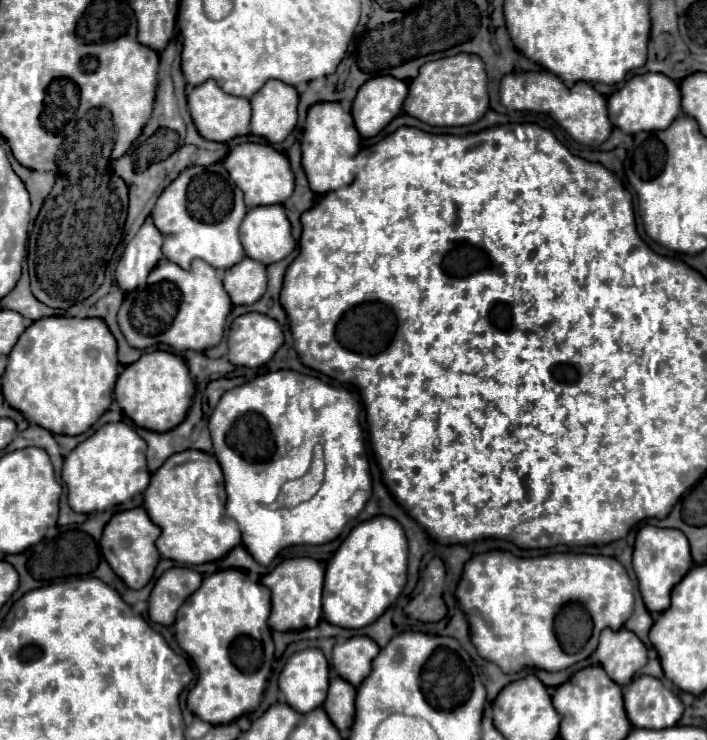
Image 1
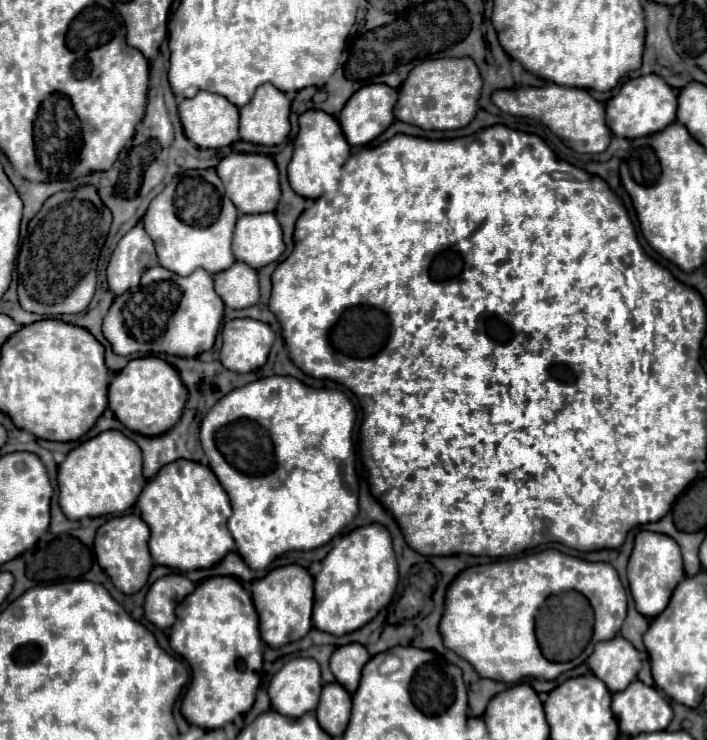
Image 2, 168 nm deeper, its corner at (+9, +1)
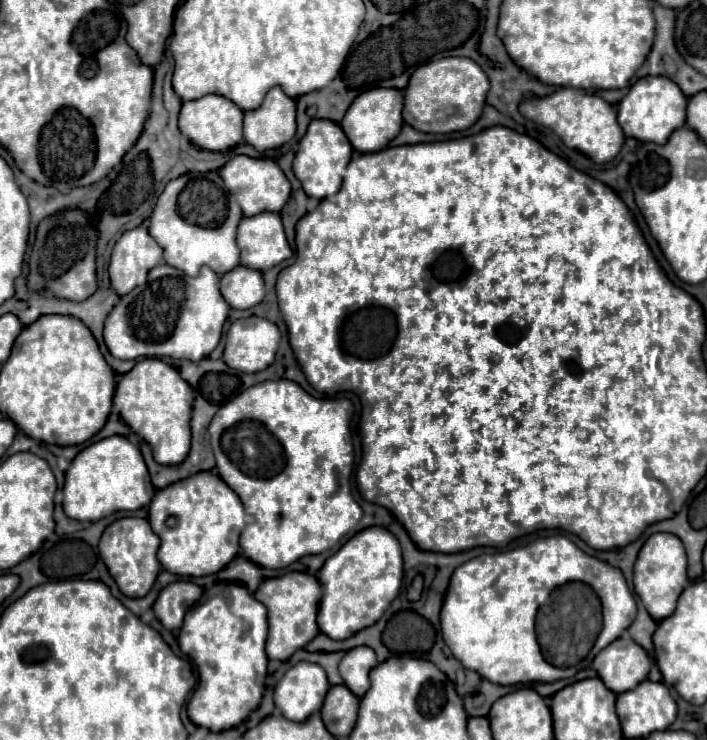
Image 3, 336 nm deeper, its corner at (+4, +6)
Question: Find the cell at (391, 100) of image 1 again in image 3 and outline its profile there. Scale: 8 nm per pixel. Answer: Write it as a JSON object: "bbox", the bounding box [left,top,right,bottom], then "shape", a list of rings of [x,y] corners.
{"bbox":[340,88,402,152],"shape":[[[372,88],[362,92],[350,104],[340,126],[344,128],[348,140],[352,140],[354,150],[358,152],[376,152],[382,150],[402,128],[402,90],[396,88]]]}

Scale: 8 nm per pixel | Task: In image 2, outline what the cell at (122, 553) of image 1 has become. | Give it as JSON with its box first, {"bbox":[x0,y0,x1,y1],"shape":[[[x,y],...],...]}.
{"bbox":[95,515,153,595],"shape":[[[123,515],[123,517],[115,517],[109,519],[107,523],[103,523],[97,529],[97,537],[95,537],[95,557],[99,561],[99,565],[103,567],[103,571],[109,575],[109,579],[113,581],[113,585],[123,591],[125,595],[133,595],[139,589],[143,589],[143,585],[147,583],[147,577],[153,569],[153,559],[147,547],[151,531],[147,529],[147,523],[137,517],[137,515]]]}

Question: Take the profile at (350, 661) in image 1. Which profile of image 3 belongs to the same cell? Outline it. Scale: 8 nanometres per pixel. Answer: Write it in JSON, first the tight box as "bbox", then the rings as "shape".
{"bbox":[340,646,378,698],"shape":[[[358,646],[352,648],[344,654],[344,658],[340,660],[340,676],[344,680],[344,684],[358,696],[362,698],[364,692],[370,688],[370,680],[368,674],[370,670],[378,664],[376,654],[372,648],[368,646]]]}

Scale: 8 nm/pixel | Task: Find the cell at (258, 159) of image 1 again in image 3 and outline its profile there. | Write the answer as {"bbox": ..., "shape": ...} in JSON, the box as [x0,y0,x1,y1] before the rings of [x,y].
{"bbox":[220,156,290,216],"shape":[[[234,156],[222,168],[220,176],[228,190],[236,196],[244,216],[256,216],[260,212],[280,212],[290,196],[290,182],[284,176],[282,168],[270,158],[250,158],[250,156]]]}

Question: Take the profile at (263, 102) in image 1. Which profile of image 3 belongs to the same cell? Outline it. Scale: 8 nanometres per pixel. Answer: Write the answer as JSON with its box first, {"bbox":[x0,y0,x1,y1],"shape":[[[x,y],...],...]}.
{"bbox":[244,86,296,152],"shape":[[[280,86],[268,90],[258,110],[244,112],[244,140],[258,152],[278,148],[296,134],[296,102]]]}

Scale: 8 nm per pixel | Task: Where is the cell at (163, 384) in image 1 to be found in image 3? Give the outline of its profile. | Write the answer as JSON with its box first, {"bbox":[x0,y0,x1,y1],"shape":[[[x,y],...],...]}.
{"bbox":[114,358,192,464],"shape":[[[144,358],[136,362],[130,372],[120,376],[114,394],[114,408],[120,412],[122,420],[152,446],[156,462],[160,464],[180,464],[180,460],[184,460],[190,440],[188,424],[192,402],[192,386],[180,378],[174,366],[158,358]]]}

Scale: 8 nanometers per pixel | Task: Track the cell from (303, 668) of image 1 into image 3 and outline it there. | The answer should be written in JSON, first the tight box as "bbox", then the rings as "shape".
{"bbox":[274,662,330,720],"shape":[[[298,662],[274,688],[274,704],[288,720],[306,720],[322,708],[328,688],[330,684],[320,664]]]}

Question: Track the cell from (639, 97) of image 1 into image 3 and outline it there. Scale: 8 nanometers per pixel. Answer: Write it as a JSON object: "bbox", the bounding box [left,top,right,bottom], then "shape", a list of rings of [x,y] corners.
{"bbox":[618,76,688,144],"shape":[[[644,76],[636,84],[630,86],[630,92],[618,102],[618,124],[622,126],[624,134],[636,138],[640,142],[656,142],[664,144],[668,136],[684,126],[688,98],[684,92],[666,76]]]}

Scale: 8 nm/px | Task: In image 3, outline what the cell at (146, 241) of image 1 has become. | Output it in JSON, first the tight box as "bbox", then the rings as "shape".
{"bbox":[110,226,162,296],"shape":[[[138,226],[122,234],[116,242],[110,258],[110,284],[112,288],[124,296],[132,292],[132,288],[144,284],[150,268],[162,262],[162,248],[150,236],[146,226]]]}

